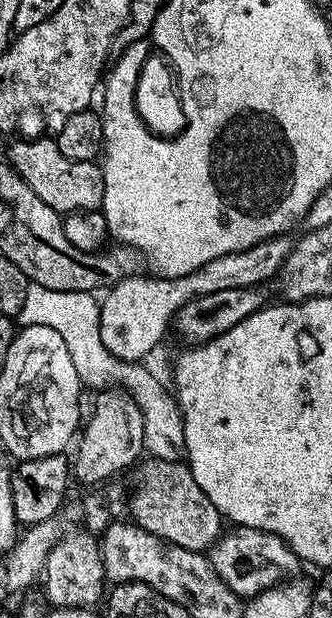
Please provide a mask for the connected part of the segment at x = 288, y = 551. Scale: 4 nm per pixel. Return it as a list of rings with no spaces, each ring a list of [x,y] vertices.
[[[236,526],[231,530],[233,532],[225,531],[212,545],[207,558],[214,566],[218,578],[222,578],[222,582],[226,582],[226,586],[230,586],[236,596],[254,597],[259,592],[265,592],[293,579],[299,573],[296,571],[302,568],[300,557],[294,554],[294,550],[282,538],[257,528]]]

